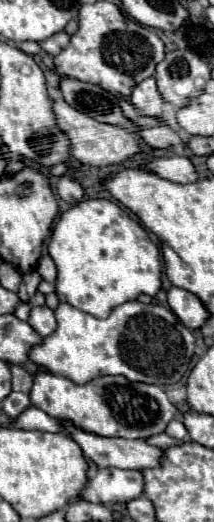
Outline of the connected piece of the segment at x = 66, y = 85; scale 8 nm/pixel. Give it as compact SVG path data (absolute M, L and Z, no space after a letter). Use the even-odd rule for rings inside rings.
M61 77L59 91L73 109L87 113L95 121L111 123L111 125L119 125L119 127L135 131L135 125L121 111L119 97L111 95L103 87L93 83L83 83L73 77Z

